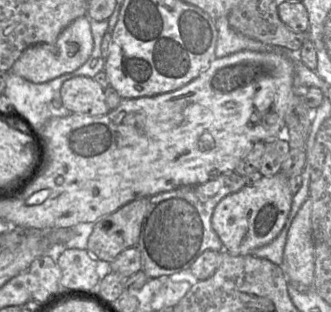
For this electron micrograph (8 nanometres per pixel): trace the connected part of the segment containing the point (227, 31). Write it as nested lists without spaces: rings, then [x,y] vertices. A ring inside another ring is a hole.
[[[220,17],[215,20],[218,30],[218,38],[215,49],[216,58],[222,58],[235,52],[249,50],[267,52],[274,48],[235,31],[229,25],[228,17]]]

